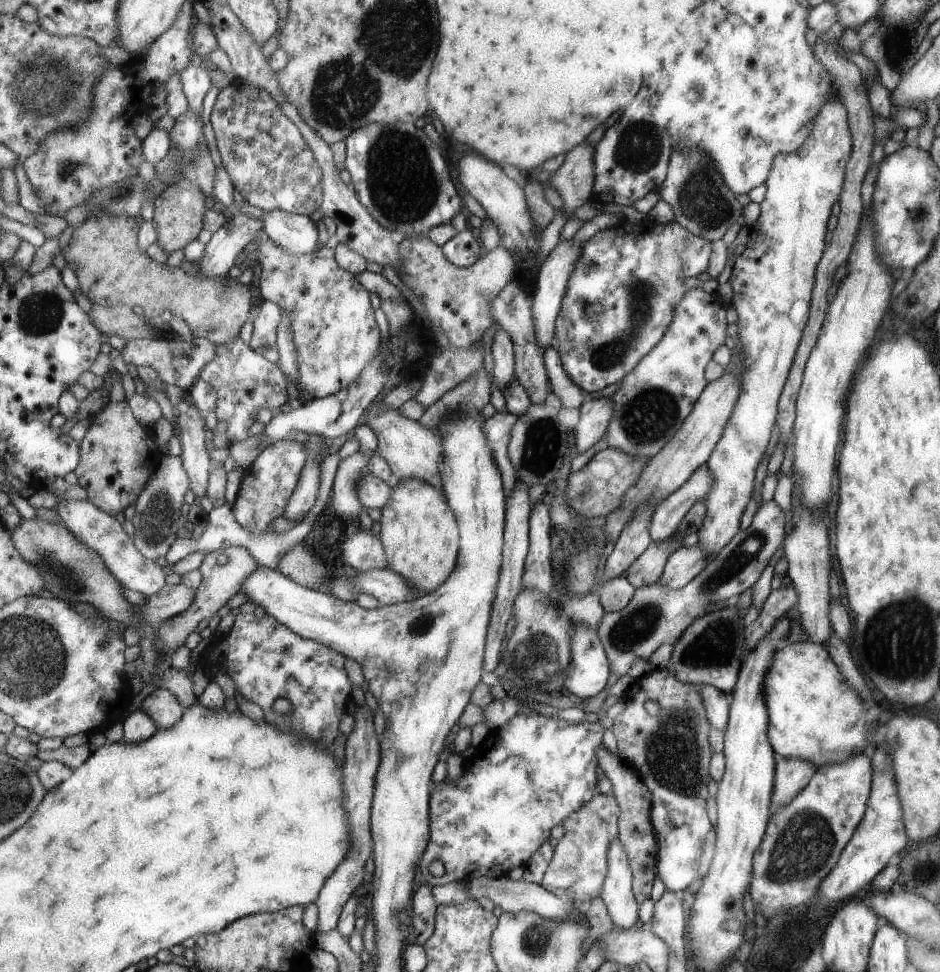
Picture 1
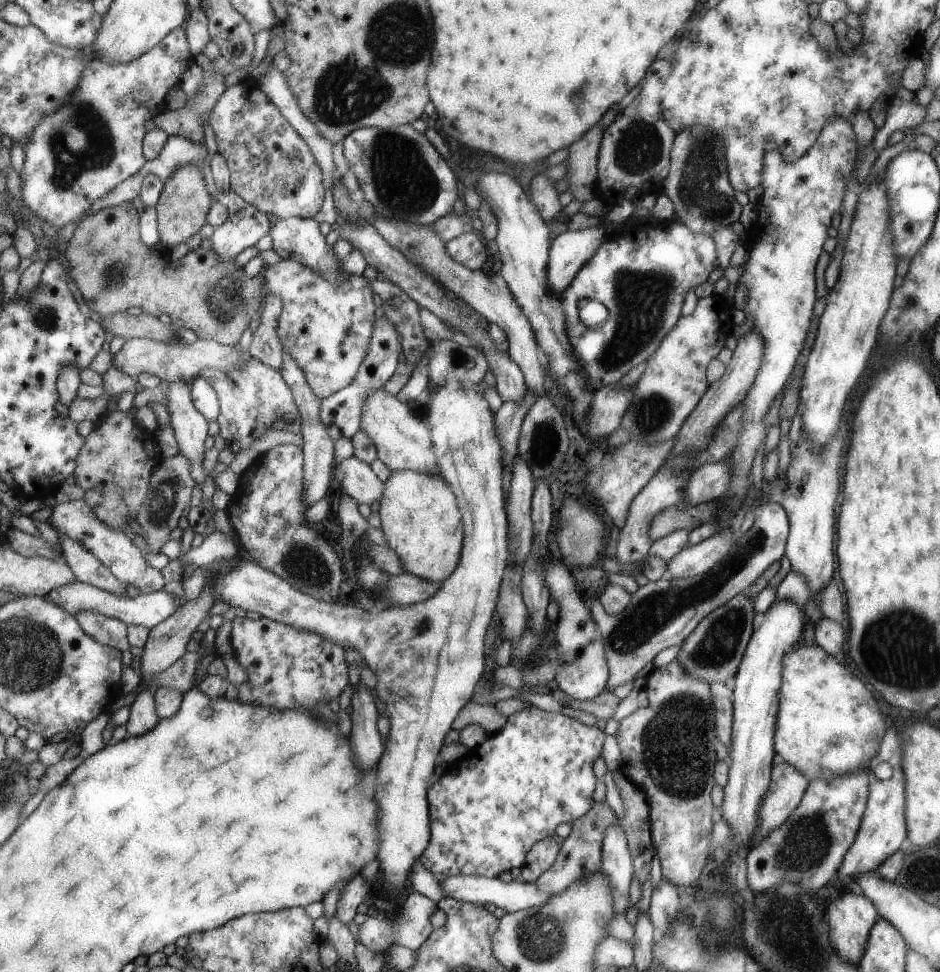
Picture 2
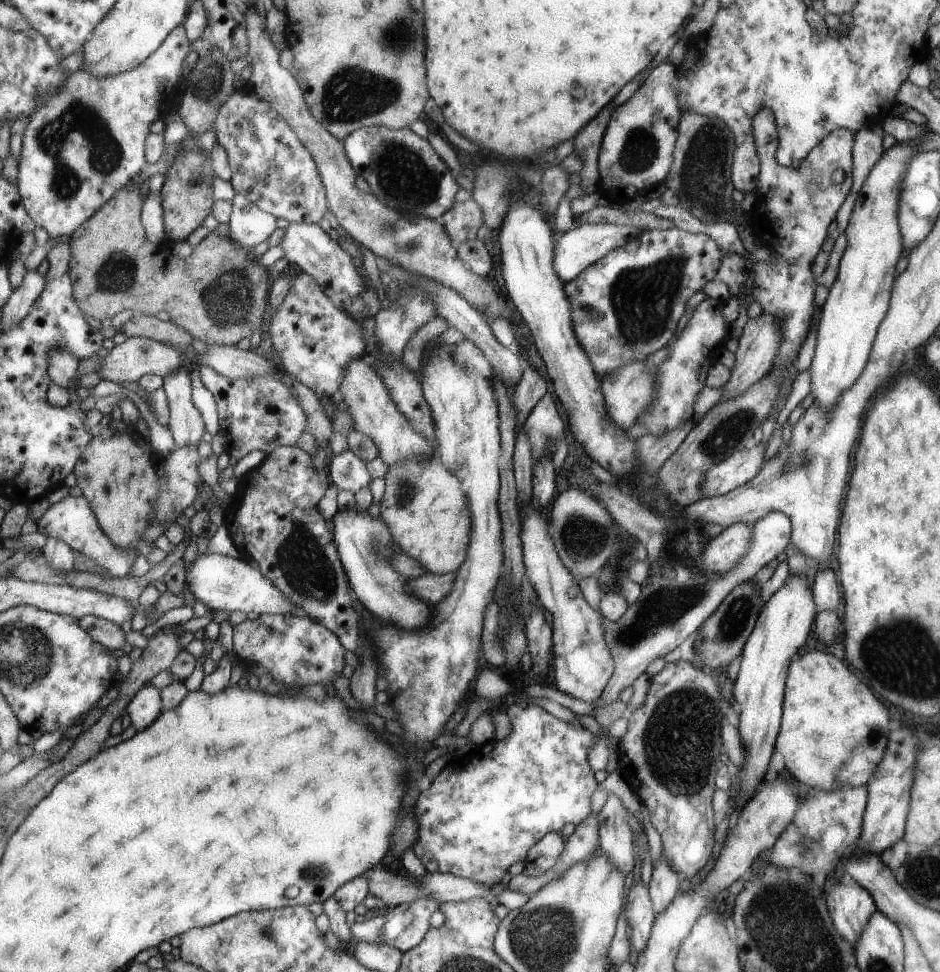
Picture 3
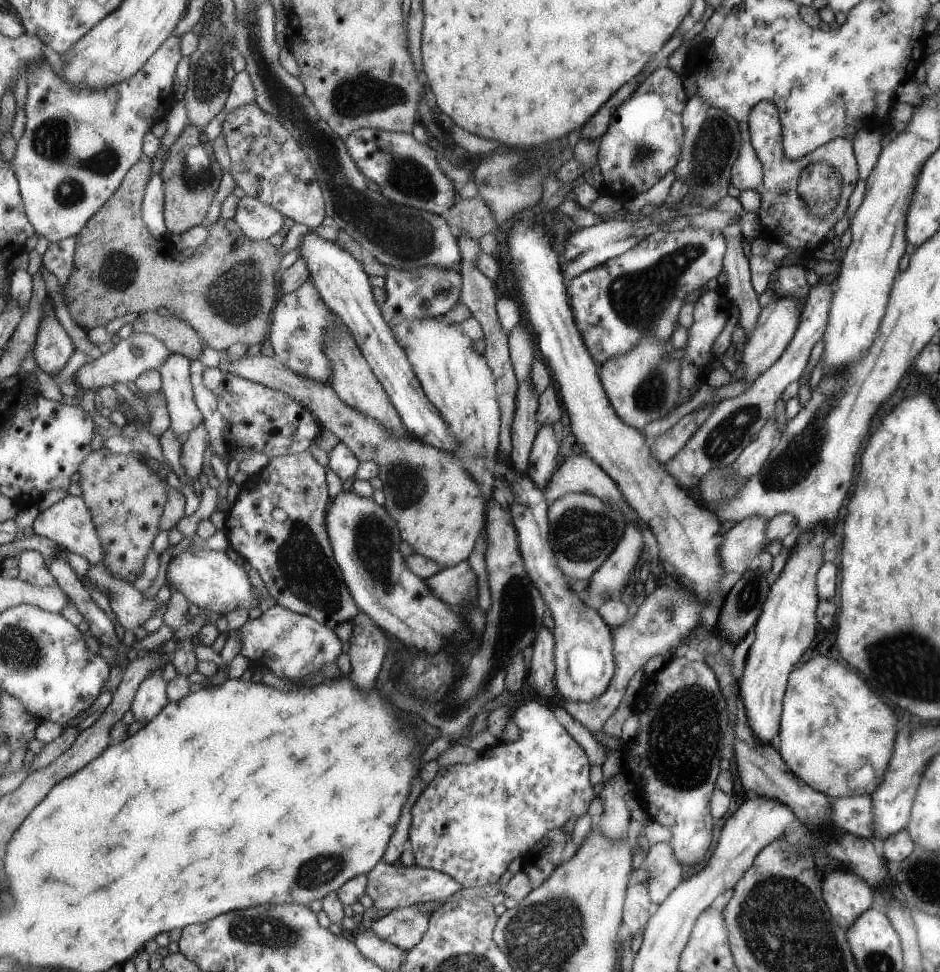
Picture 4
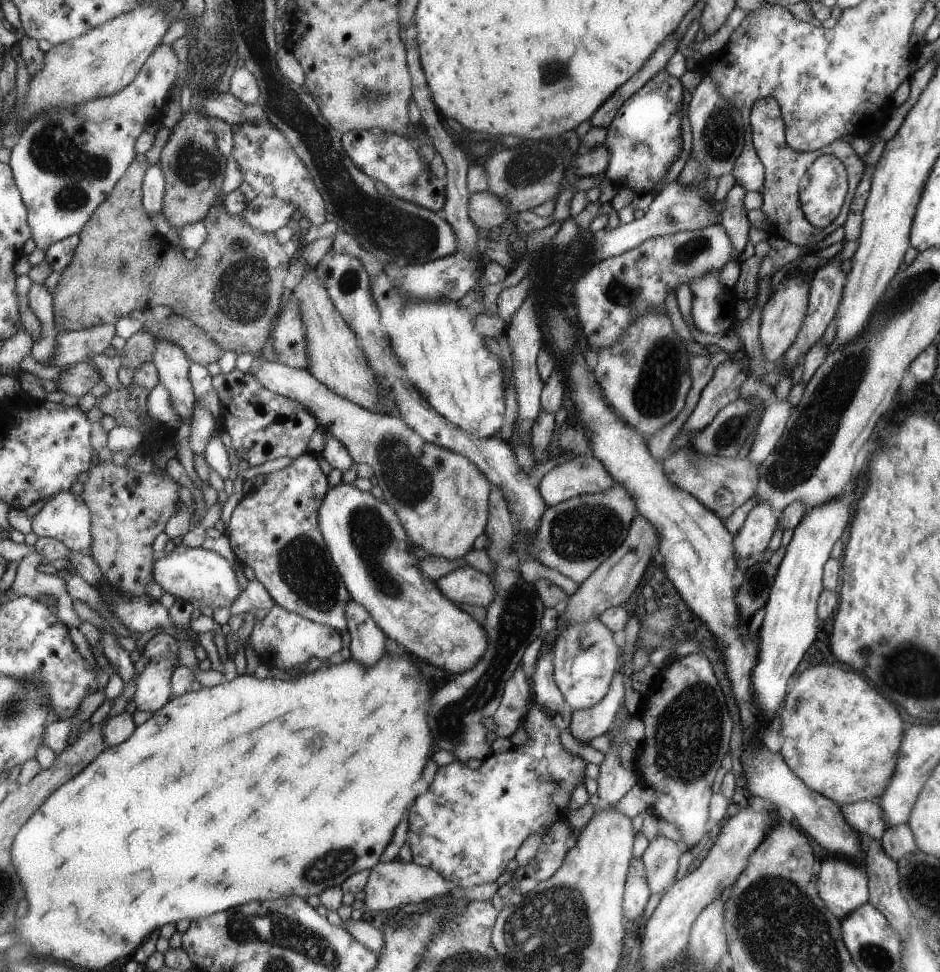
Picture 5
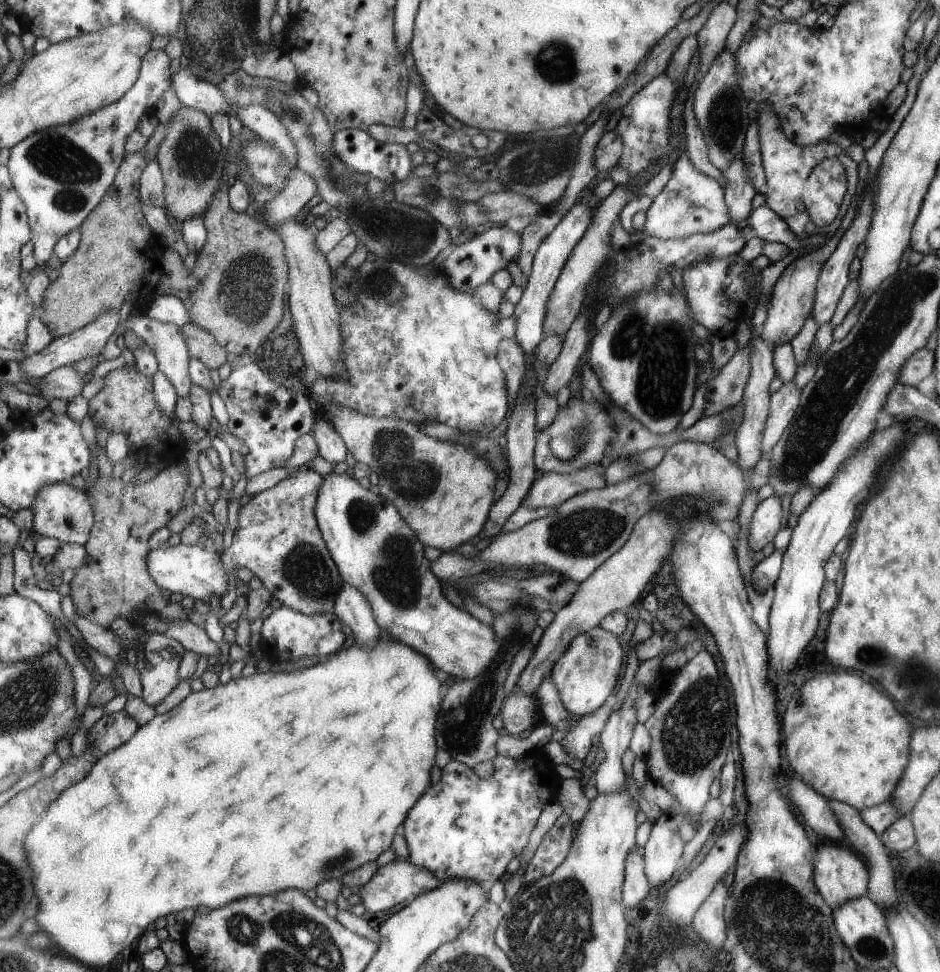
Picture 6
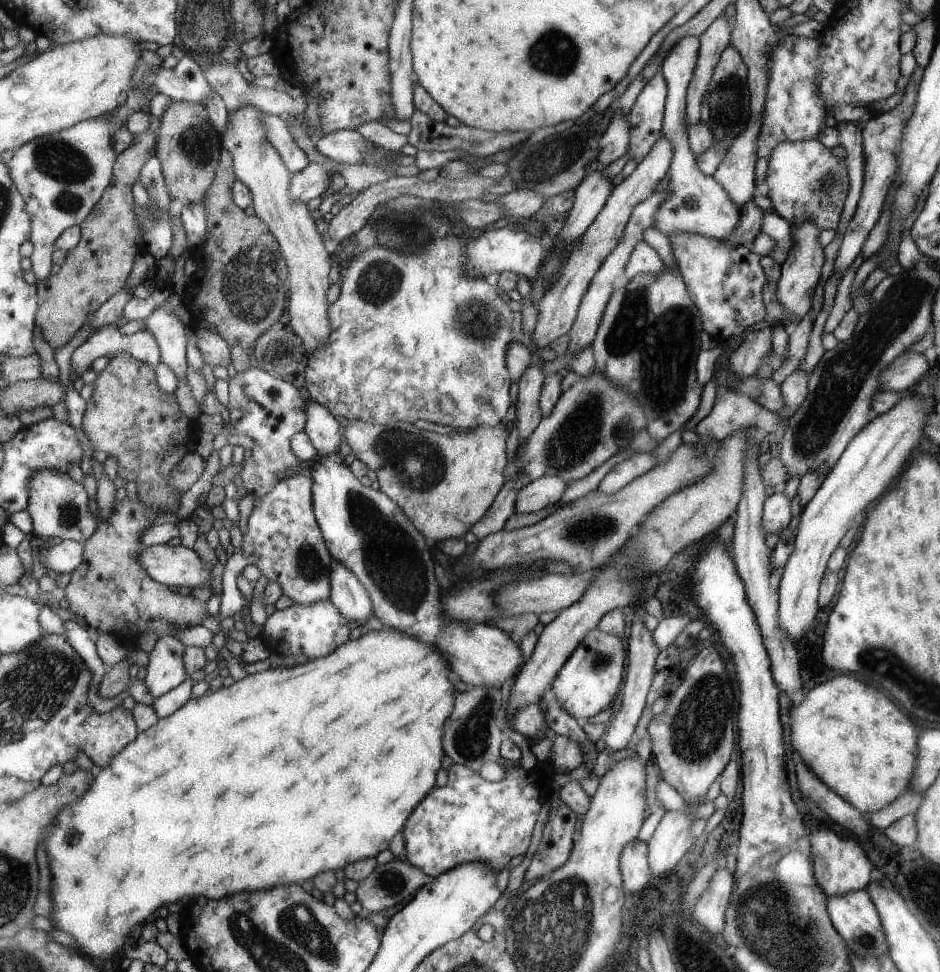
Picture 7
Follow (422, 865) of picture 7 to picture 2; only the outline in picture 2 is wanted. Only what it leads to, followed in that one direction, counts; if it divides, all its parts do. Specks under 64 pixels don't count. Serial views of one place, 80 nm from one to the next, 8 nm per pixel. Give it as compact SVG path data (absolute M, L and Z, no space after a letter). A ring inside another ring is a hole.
M525 707L523 710L508 716L507 723L501 732L491 734L487 740L473 744L470 752L467 752L461 759L447 765L445 772L438 778L438 781L431 785L428 799L430 800L431 832L433 836L431 836L425 854L418 858L426 866L427 872L433 873L434 877L441 882L448 876L455 875L477 875L478 877L498 879L507 870L521 868L526 863L526 856L530 854L530 850L540 840L555 836L555 830L557 830L559 824L568 822L572 825L594 807L596 802L593 800L593 792L597 790L597 784L599 784L594 762L602 755L606 738L607 730L602 723L587 726L561 713L555 714L551 711L541 710L539 707Z

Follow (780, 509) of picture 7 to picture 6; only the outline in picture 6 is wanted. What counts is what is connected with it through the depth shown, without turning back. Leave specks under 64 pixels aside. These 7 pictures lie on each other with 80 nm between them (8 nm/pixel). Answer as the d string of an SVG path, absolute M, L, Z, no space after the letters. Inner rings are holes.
M771 495L764 500L758 502L757 508L751 513L751 520L748 526L748 534L746 535L747 544L750 551L759 552L767 542L771 542L779 526L781 526L781 505L780 498L777 495Z

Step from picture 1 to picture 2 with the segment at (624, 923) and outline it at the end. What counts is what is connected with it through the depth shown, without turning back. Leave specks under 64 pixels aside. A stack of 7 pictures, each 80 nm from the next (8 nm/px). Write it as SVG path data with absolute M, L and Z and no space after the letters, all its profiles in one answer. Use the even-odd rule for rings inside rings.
M621 818L619 822L610 826L610 830L606 832L606 838L604 840L603 847L603 864L602 871L611 879L611 886L615 889L615 910L616 914L624 912L628 920L632 918L633 908L629 908L629 890L631 890L631 882L635 878L634 858L630 851L628 838L624 828L622 827Z

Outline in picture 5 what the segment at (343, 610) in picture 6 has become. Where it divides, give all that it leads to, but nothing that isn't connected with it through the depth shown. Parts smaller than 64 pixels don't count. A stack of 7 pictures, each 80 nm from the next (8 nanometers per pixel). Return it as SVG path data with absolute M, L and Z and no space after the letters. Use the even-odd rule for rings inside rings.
M352 598L346 606L346 617L351 636L349 648L355 660L363 660L363 664L379 662L381 654L385 654L387 636L369 609Z

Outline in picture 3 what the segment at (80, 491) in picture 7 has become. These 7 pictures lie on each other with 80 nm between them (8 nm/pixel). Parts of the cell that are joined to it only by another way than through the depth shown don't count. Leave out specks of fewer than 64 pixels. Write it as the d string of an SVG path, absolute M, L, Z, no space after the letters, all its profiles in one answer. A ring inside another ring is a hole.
M83 494L80 497L69 495L58 503L49 506L36 523L37 530L45 533L48 537L55 537L66 542L74 551L88 556L115 577L125 577L127 572L131 570L135 557L139 554L135 551L123 551L114 546L114 542L108 538L105 531L100 527L100 522L97 520L94 510Z

